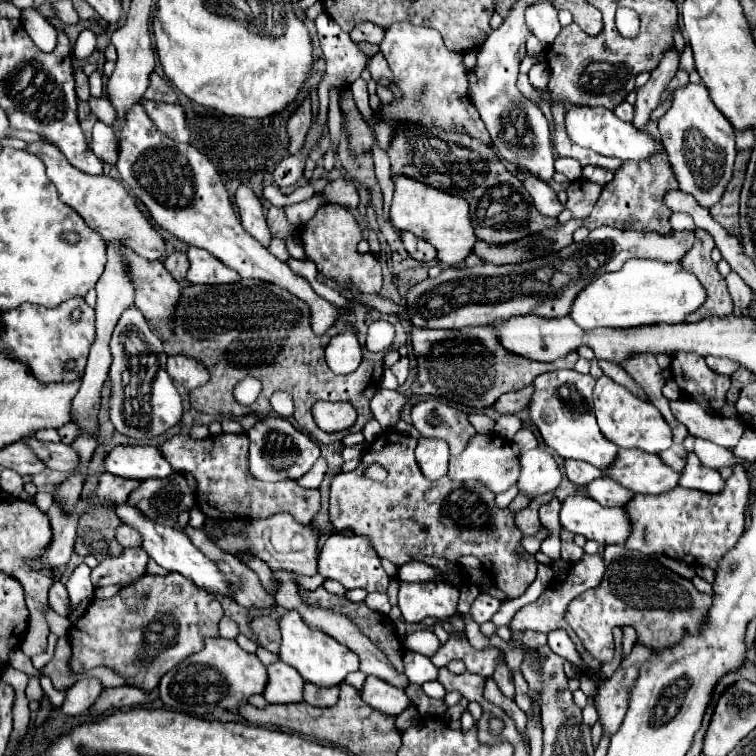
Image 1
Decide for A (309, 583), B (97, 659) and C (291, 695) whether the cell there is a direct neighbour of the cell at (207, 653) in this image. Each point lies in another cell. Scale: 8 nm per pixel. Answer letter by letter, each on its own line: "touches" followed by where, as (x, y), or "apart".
A: apart
B: touches (185, 657)
C: touches (265, 681)

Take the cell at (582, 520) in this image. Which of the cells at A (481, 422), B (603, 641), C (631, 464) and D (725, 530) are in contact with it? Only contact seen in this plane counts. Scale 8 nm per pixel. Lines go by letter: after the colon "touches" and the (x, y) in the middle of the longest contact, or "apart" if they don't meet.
A: apart
B: touches (614, 544)
C: apart
D: touches (631, 524)

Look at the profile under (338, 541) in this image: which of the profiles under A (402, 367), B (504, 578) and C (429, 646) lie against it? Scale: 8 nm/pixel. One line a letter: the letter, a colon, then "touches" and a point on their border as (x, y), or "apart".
A: apart
B: touches (371, 542)
C: apart

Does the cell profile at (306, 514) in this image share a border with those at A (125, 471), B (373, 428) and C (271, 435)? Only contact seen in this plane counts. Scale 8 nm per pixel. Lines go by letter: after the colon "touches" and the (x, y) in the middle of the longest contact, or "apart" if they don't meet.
A: touches (166, 459)
B: apart
C: touches (255, 477)

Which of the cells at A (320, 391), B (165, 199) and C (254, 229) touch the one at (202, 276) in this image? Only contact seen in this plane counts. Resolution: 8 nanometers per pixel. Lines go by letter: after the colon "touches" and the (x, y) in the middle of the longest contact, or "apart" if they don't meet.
A: touches (214, 283)
B: touches (218, 259)
C: apart

